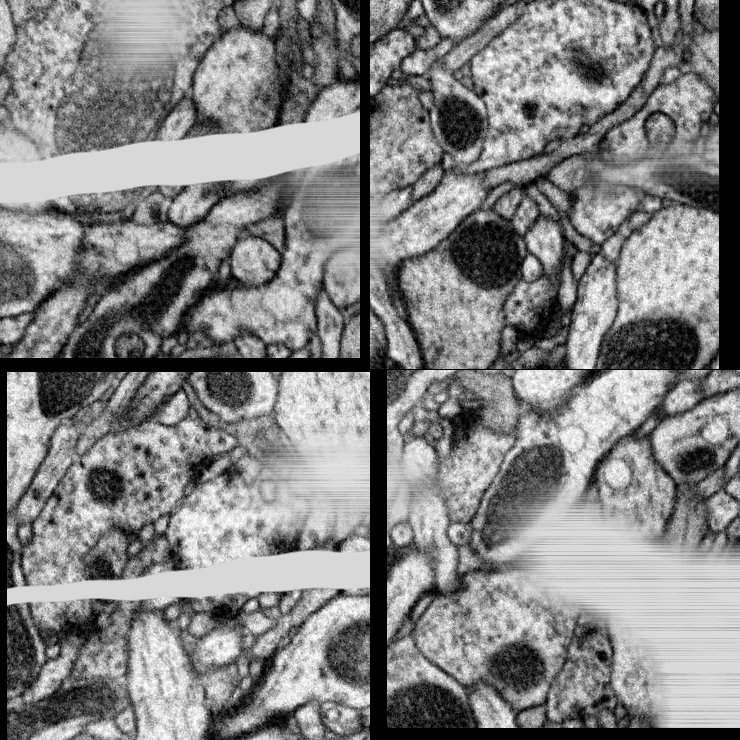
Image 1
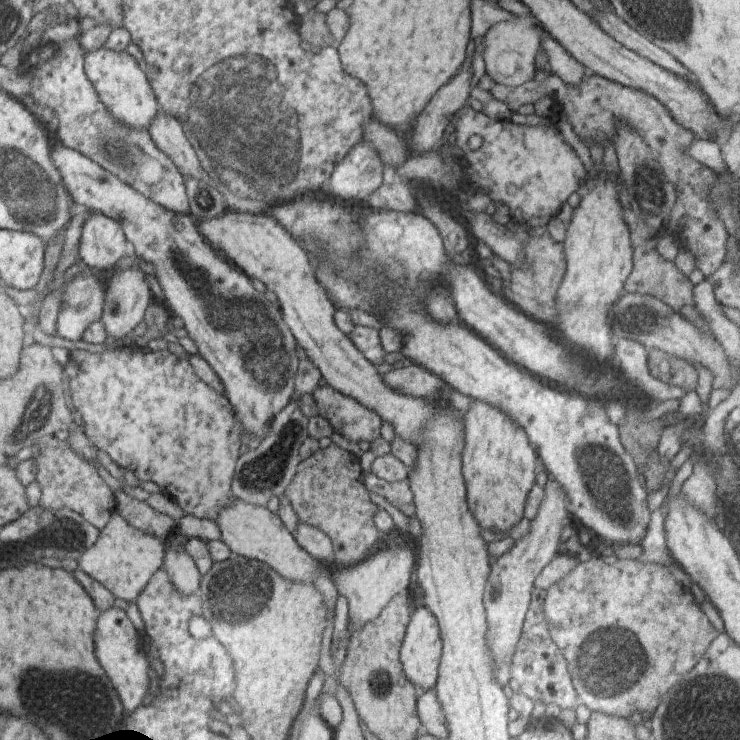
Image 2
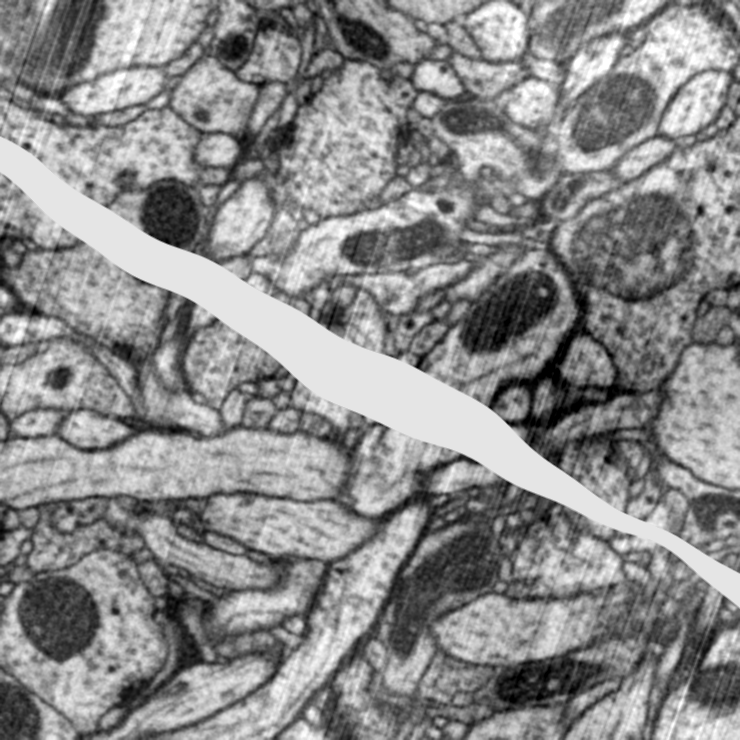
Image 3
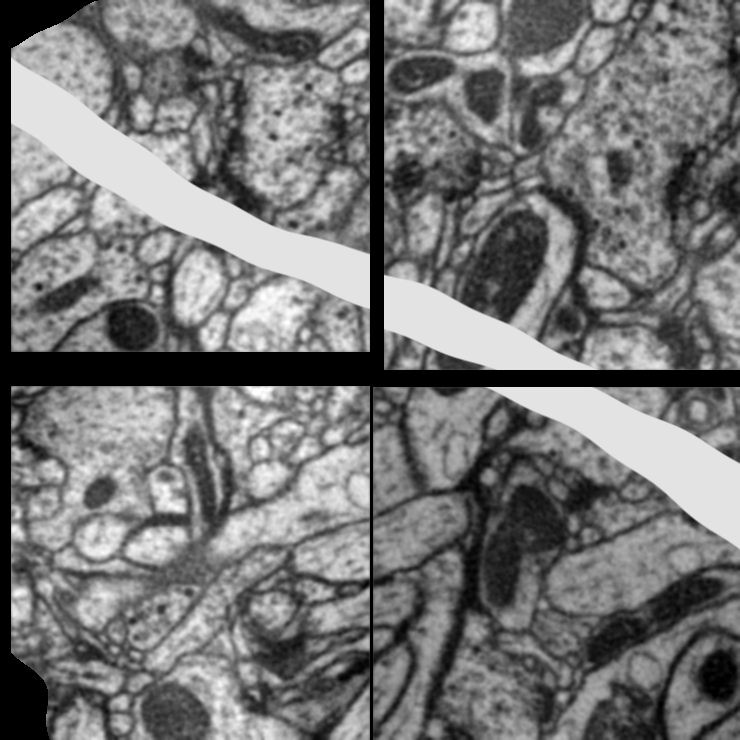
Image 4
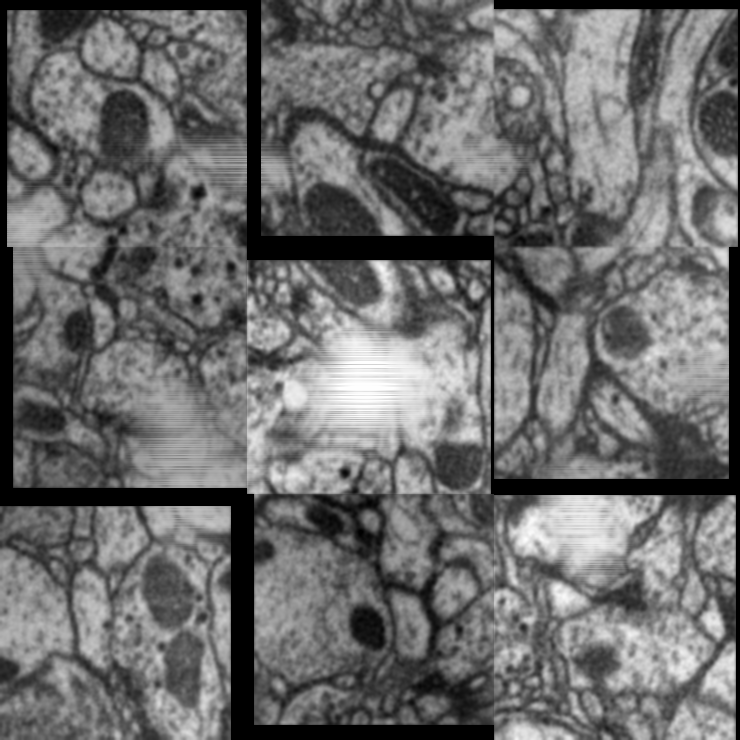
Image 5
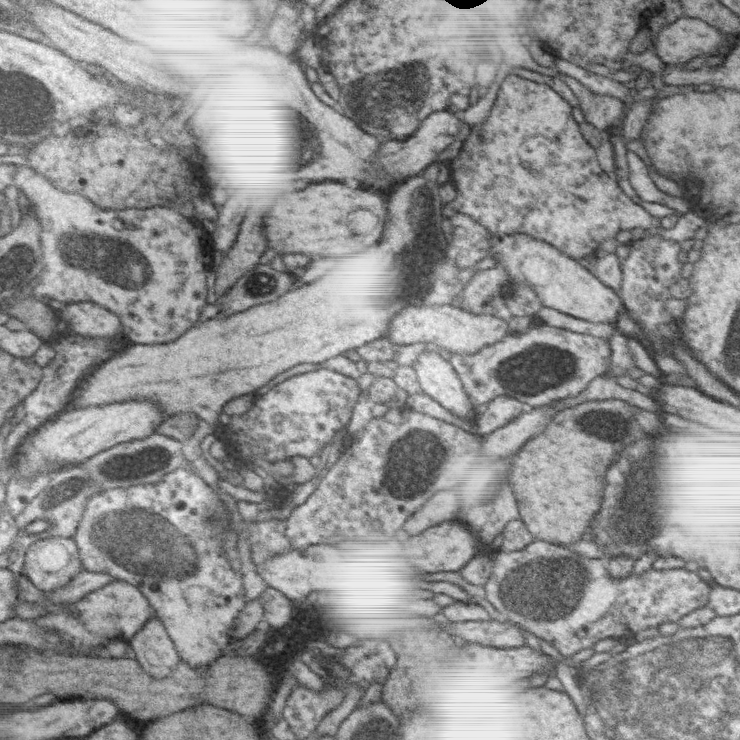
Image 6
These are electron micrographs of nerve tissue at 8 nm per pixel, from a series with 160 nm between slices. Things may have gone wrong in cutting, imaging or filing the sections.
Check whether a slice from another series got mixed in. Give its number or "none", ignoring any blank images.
none

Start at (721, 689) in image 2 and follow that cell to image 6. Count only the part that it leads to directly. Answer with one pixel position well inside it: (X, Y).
(679, 43)

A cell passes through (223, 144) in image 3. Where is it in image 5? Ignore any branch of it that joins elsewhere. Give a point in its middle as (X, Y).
(161, 516)

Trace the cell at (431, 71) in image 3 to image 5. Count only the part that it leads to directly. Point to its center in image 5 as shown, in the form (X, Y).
(104, 317)

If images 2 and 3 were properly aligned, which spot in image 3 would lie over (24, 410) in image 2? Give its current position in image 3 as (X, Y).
(351, 13)

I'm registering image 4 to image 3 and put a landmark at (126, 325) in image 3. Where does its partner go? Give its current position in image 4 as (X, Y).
(131, 430)

